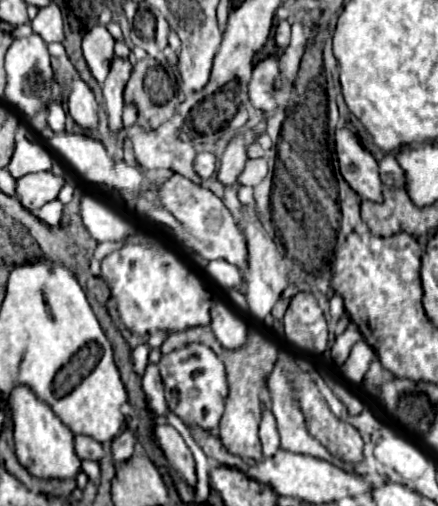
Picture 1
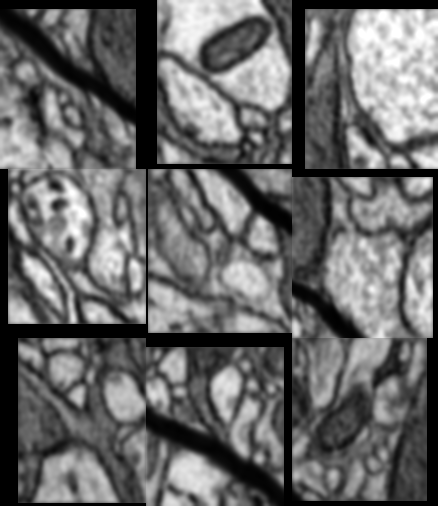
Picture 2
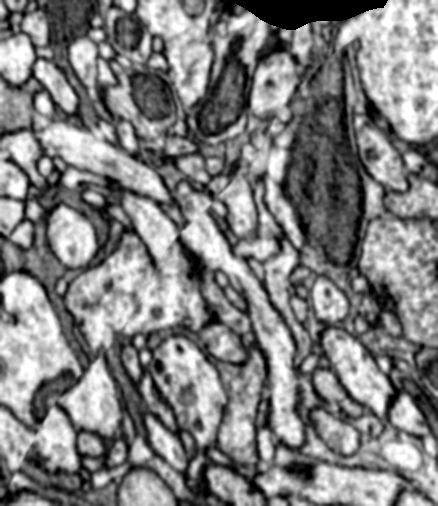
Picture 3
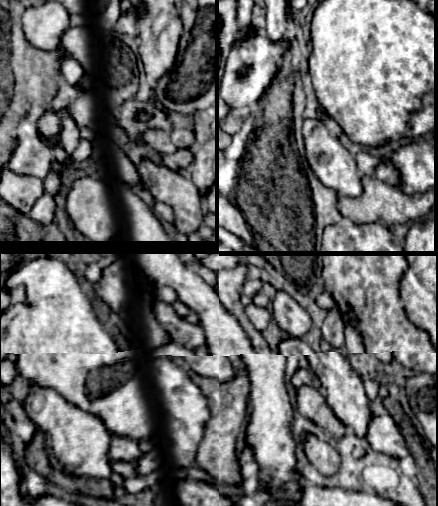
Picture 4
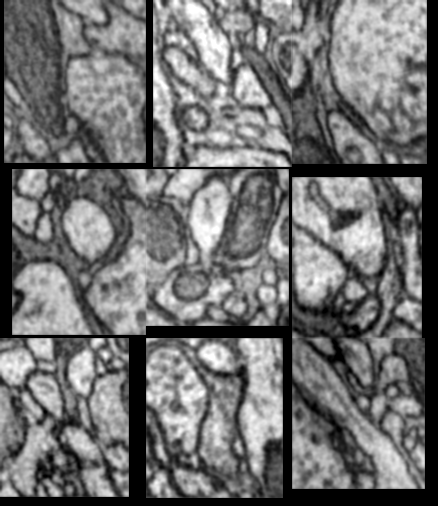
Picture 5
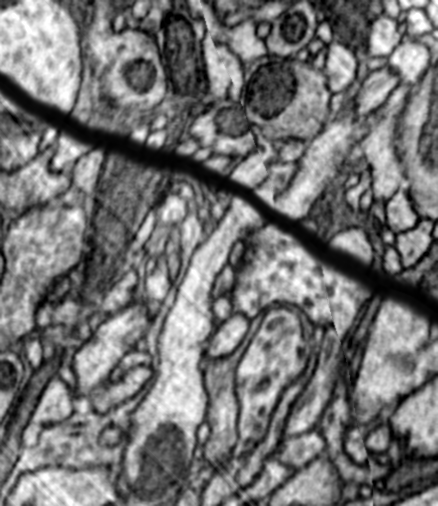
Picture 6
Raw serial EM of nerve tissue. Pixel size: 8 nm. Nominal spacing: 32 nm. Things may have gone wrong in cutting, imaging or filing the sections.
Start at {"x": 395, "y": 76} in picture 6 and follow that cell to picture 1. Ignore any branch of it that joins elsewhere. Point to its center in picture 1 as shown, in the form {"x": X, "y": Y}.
{"x": 81, "y": 102}

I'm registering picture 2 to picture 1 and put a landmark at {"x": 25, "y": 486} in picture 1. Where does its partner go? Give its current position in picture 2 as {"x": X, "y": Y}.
{"x": 189, "y": 153}

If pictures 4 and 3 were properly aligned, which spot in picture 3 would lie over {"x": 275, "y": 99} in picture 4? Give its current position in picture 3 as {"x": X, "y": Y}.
{"x": 325, "y": 89}

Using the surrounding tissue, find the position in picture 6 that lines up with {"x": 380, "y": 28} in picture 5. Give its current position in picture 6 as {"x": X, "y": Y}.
{"x": 26, "y": 45}

